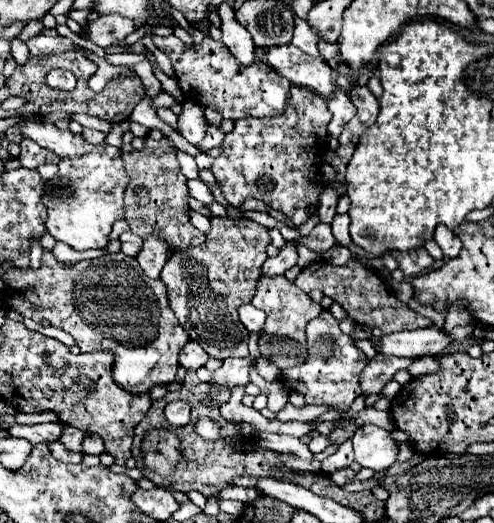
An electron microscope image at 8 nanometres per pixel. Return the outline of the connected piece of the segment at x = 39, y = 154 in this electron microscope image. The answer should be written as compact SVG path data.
M24 139L24 141L20 143L20 149L22 149L22 153L20 153L18 159L20 159L22 167L26 167L26 169L36 169L36 167L42 165L42 163L58 163L58 161L60 161L56 153L52 153L52 151L44 149L44 147L40 147L40 145L34 143L32 139Z

